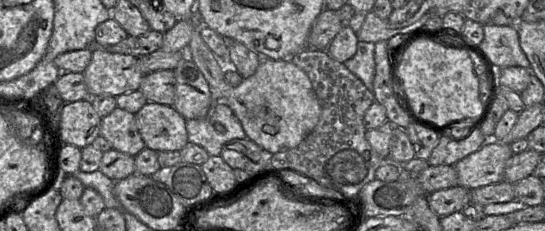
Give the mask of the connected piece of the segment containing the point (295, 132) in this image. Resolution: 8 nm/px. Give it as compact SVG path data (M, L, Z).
M200 28L194 30L189 42L191 59L206 79L211 93L212 102L224 103L231 108L240 121L247 138L268 154L288 150L297 147L316 127L321 115L321 107L313 89L312 83L307 74L293 64L290 59L272 60L261 58L256 72L243 79L240 85L232 87L225 79L225 69L230 67L224 65L209 49L200 35Z

